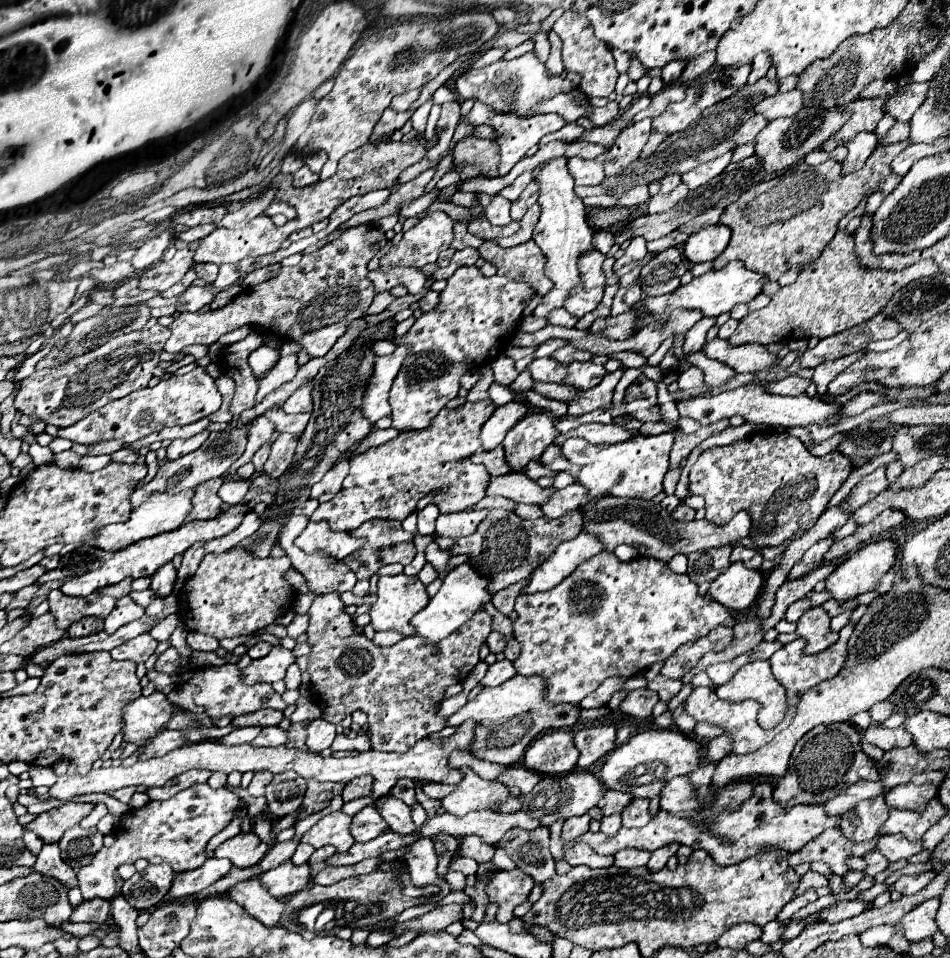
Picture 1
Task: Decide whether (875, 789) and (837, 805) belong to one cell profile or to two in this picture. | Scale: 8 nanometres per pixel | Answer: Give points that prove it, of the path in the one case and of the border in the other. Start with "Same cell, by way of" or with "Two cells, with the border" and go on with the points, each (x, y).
Same cell, by way of (856, 799)

